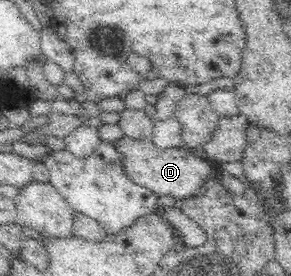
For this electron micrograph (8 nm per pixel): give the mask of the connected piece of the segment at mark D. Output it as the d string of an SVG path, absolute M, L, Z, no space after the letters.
M124 137L116 146L118 151L123 155L124 168L130 180L132 180L134 184L148 188L148 190L152 191L158 198L170 195L172 198L178 200L196 196L202 192L204 183L214 175L218 175L219 172L219 169L212 168L212 163L210 164L207 159L204 159L199 153L189 150L186 146L170 148L170 150L161 150L152 143L150 137L139 141Z

